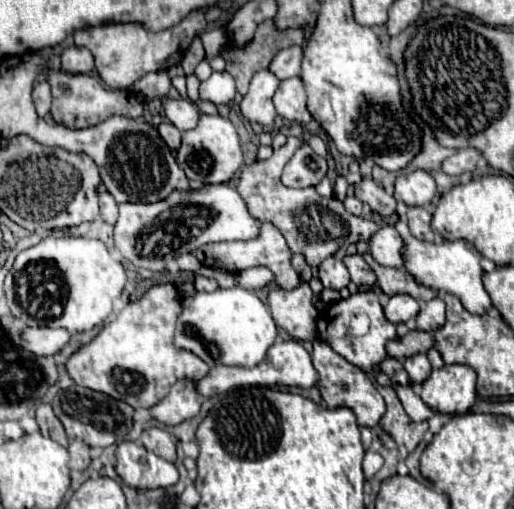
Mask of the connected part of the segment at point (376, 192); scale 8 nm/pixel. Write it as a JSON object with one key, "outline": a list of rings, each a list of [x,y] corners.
{"outline":[[[360,180],[356,184],[356,198],[366,202],[374,212],[378,212],[380,216],[390,216],[396,212],[396,200],[394,196],[386,194],[382,190],[380,184],[376,184],[374,180]]]}

